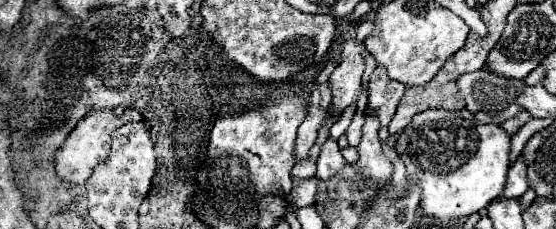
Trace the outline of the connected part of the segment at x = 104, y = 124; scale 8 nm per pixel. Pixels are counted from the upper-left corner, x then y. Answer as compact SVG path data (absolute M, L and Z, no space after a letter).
M112 109L90 111L76 125L76 129L68 135L64 145L58 149L58 153L56 153L56 171L58 171L58 175L68 183L84 183L92 175L94 167L108 157L114 129L118 129L118 127L130 123L130 121L138 121L138 119L140 119L140 113L134 111L134 109L126 109L122 115L116 115Z

